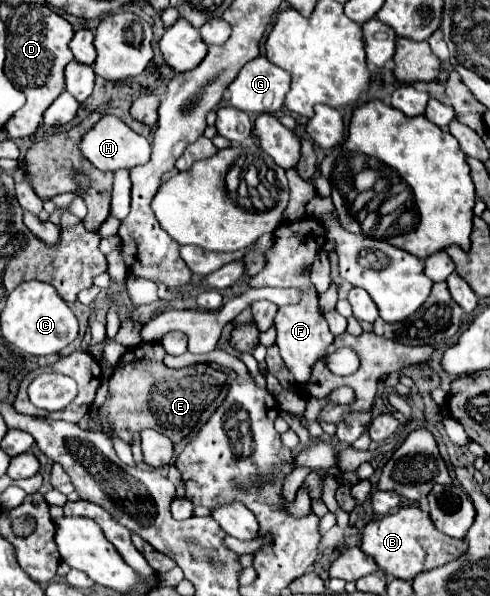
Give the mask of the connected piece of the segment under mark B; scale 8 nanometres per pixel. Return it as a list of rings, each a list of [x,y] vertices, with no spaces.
[[[403,506],[397,512],[371,520],[361,528],[361,550],[373,556],[387,576],[395,576],[399,580],[413,580],[419,572],[445,566],[465,554],[465,548],[465,540],[455,540],[439,532],[429,514],[417,506]]]

